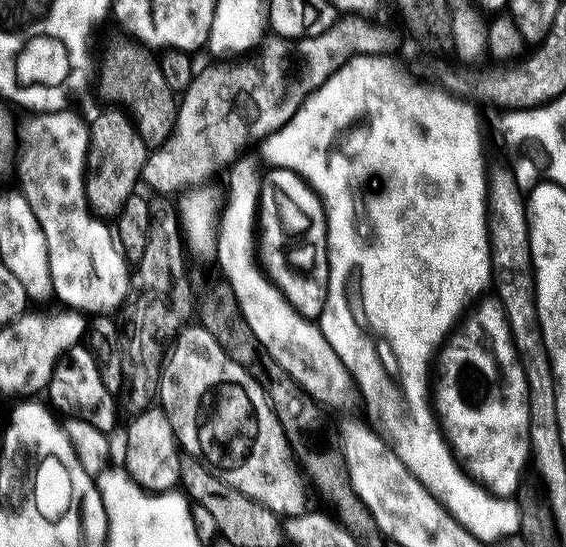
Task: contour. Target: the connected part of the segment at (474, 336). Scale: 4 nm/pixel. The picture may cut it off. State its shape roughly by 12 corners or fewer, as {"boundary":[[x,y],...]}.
{"boundary":[[503,305],[438,350],[433,408],[462,468],[511,499],[531,457]]}

